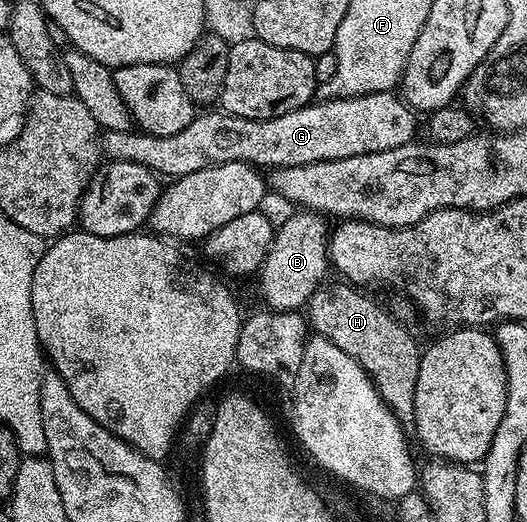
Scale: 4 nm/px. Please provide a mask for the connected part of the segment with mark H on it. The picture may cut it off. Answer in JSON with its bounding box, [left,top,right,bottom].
[307,282,422,425]

